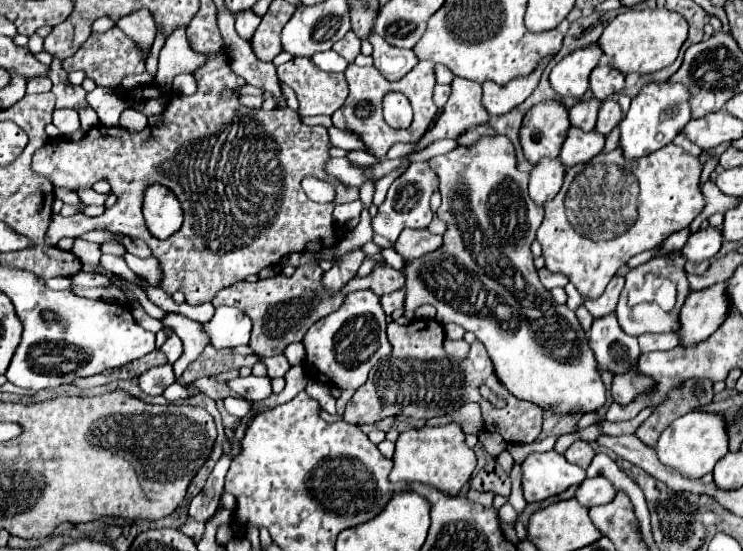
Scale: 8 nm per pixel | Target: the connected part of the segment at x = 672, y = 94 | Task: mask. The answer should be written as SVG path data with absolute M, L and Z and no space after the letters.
M661 81L661 83L645 85L639 91L639 95L631 101L627 115L619 125L623 155L627 159L635 161L635 159L649 155L649 153L665 147L667 143L671 143L675 139L675 135L681 133L681 127L685 127L685 123L689 123L689 119L691 119L689 99L691 99L691 91L689 91L689 87L685 87L681 83Z

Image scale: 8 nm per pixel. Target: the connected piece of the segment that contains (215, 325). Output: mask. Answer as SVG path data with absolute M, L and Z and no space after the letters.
M217 307L211 321L203 325L209 335L209 345L215 349L233 349L247 345L251 335L251 319L237 307Z

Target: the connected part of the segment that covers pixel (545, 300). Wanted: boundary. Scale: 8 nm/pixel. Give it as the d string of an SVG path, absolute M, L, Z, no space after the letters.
M503 135L483 137L473 147L459 145L447 155L437 155L437 159L431 159L429 165L439 177L439 189L443 195L437 217L447 221L449 229L443 235L445 243L441 249L405 265L405 317L413 319L413 311L417 307L433 305L441 325L457 323L465 331L475 333L475 337L485 345L497 377L517 399L531 401L541 409L557 407L553 409L557 415L593 413L601 409L607 401L607 395L595 355L589 347L587 333L583 331L581 323L577 331L575 311L571 311L567 305L555 303L551 293L537 277L529 247L535 239L537 227L543 221L543 207L529 199L527 173L517 169L517 157L511 139Z

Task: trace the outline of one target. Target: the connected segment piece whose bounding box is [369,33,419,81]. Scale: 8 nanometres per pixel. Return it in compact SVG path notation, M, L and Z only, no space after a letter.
M373 33L369 37L369 43L373 45L373 55L371 55L373 57L373 65L389 81L397 81L403 75L407 75L419 61L417 55L411 49L391 47L377 33Z

